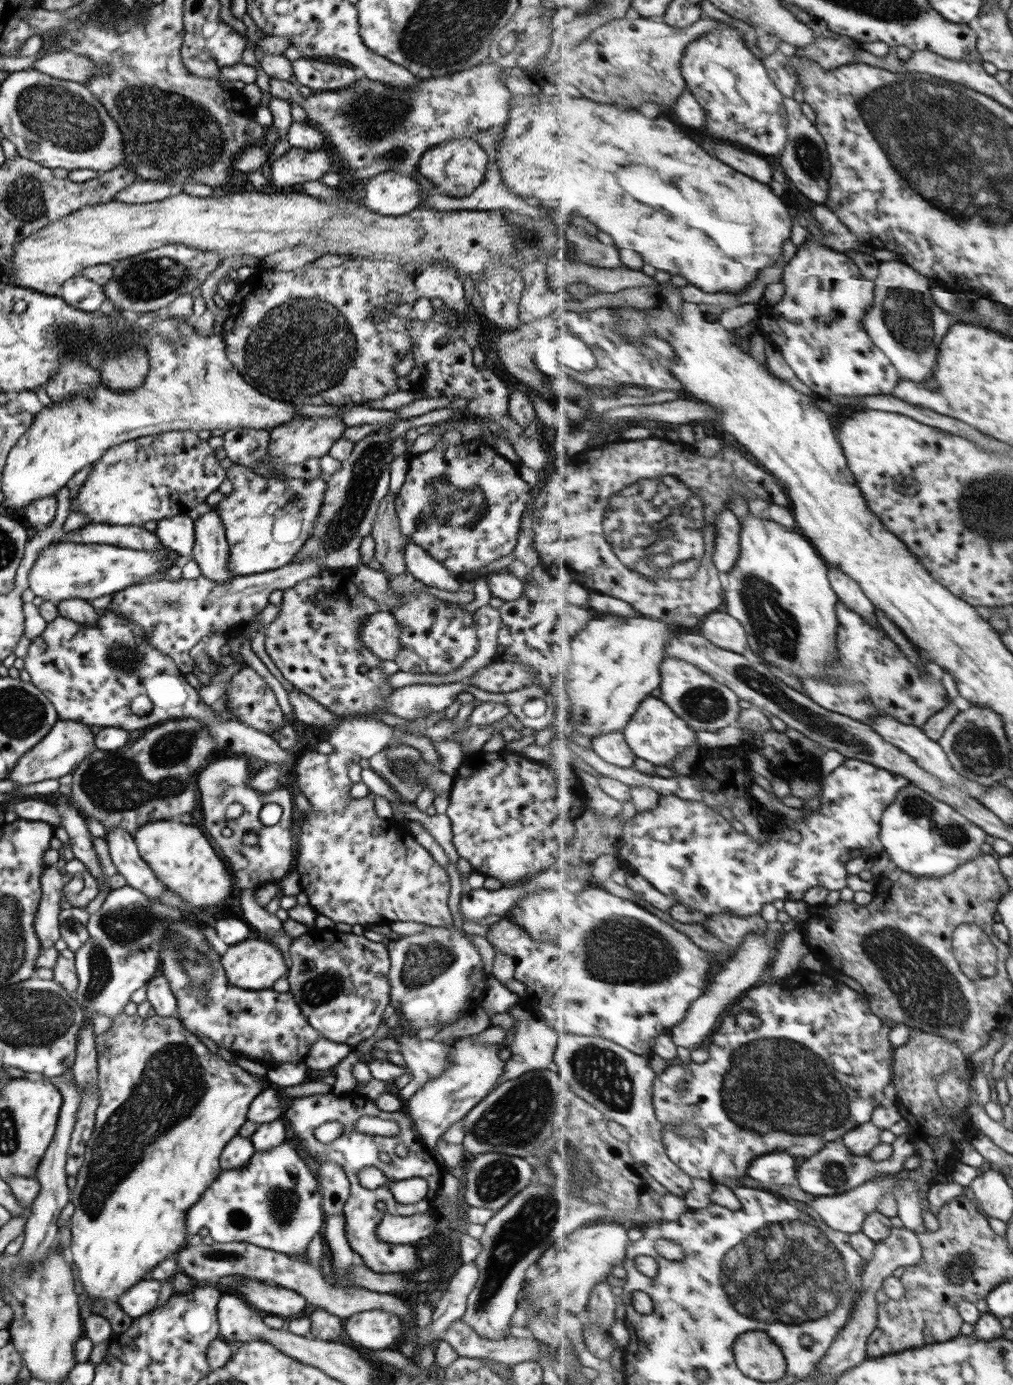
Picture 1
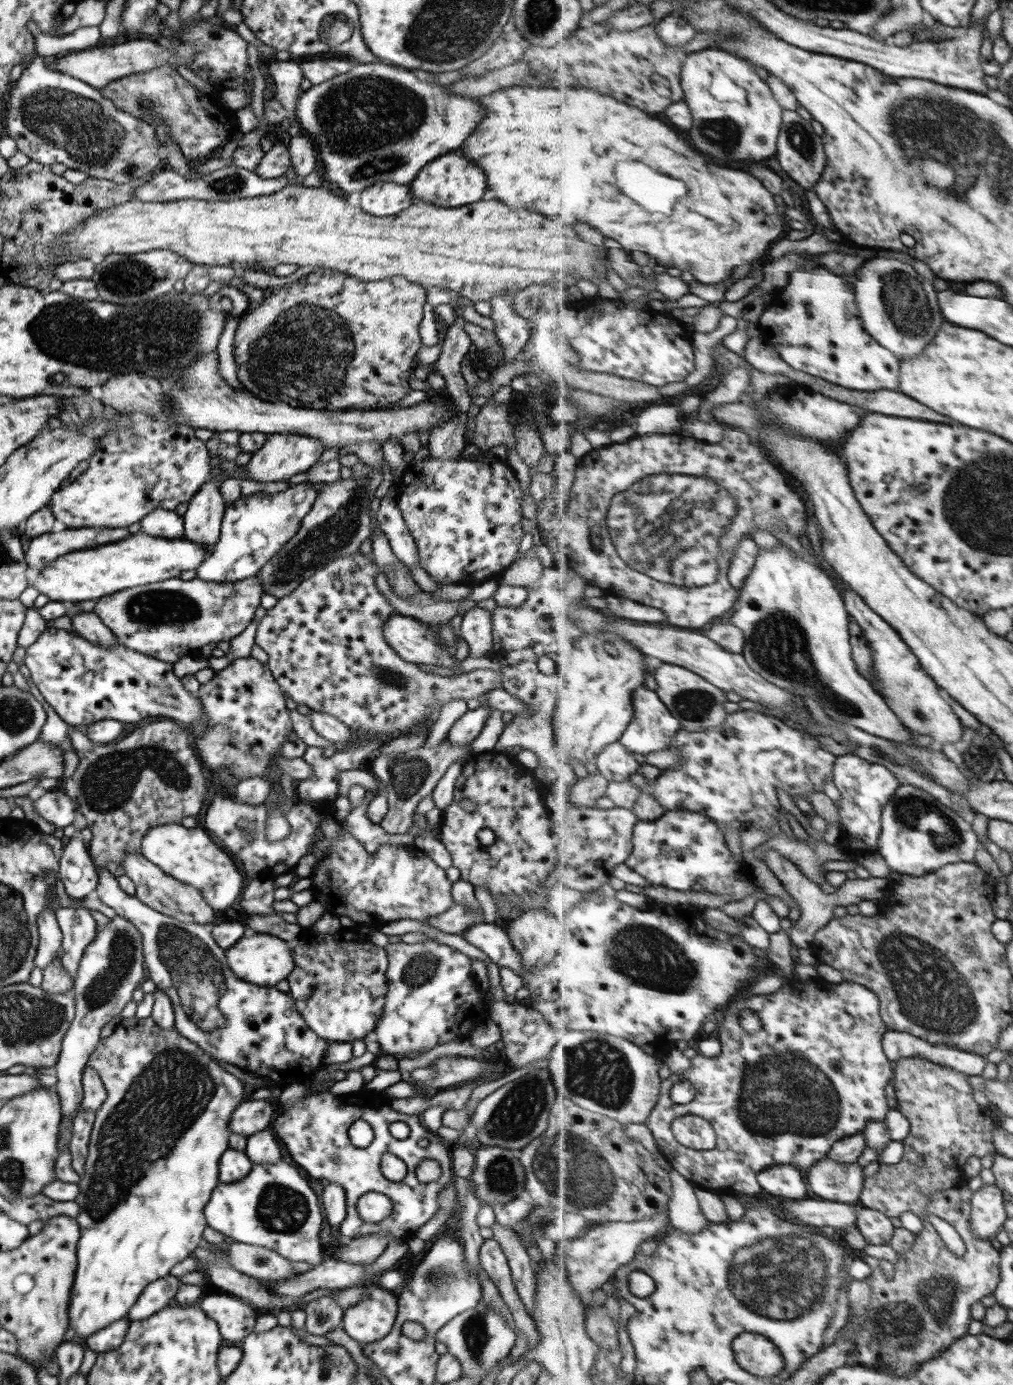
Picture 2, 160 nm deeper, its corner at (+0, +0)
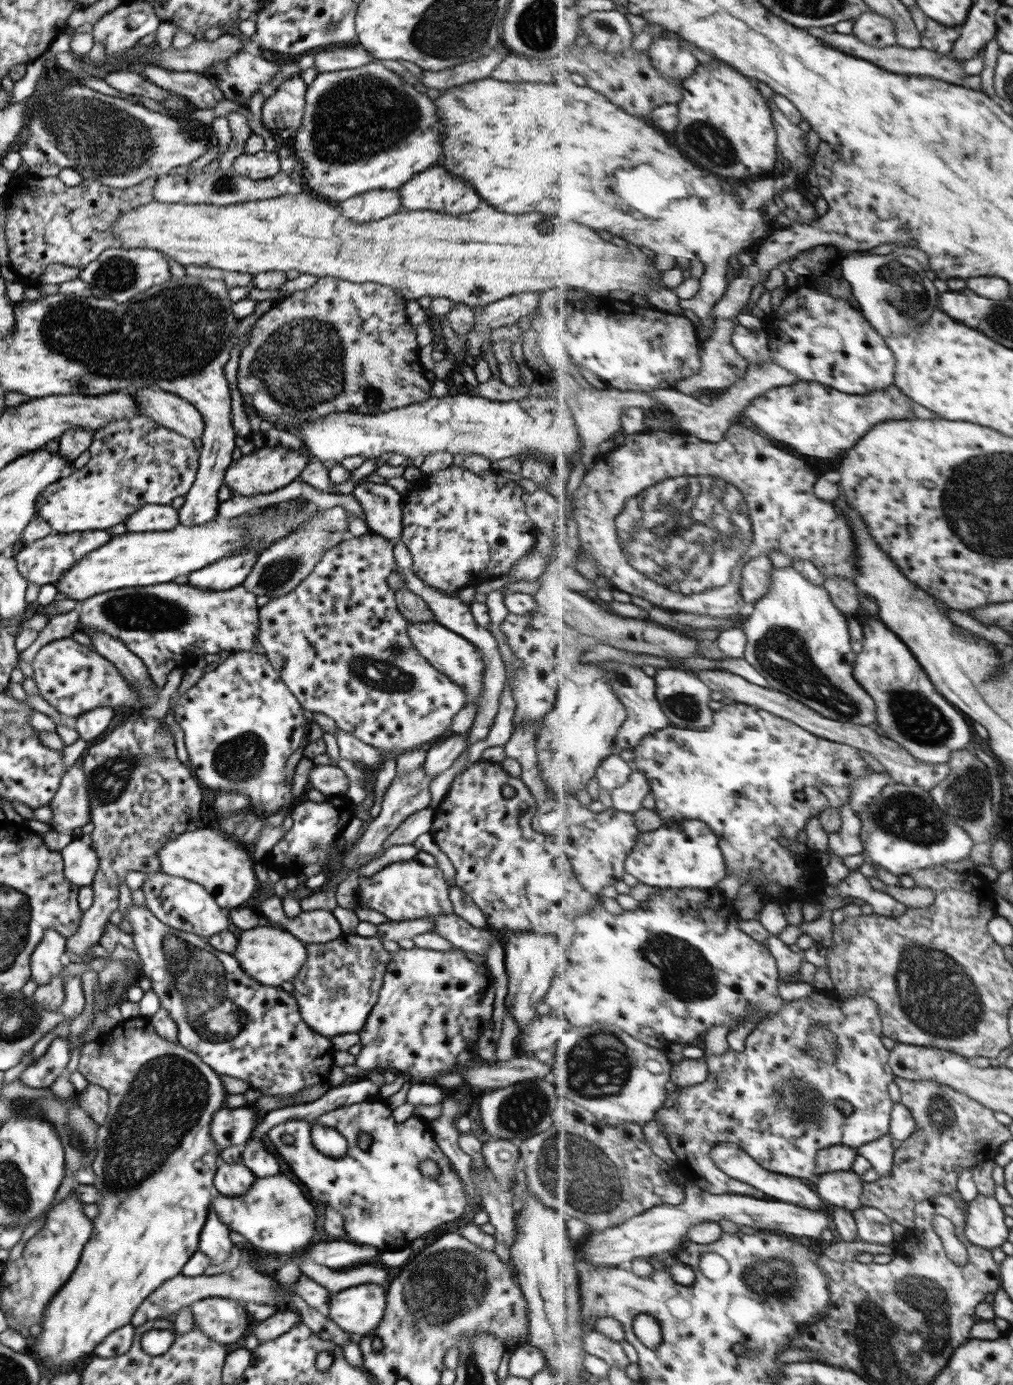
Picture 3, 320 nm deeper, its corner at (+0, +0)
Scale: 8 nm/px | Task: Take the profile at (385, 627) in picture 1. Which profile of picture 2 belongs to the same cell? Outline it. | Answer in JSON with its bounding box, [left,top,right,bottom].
[381,614,454,669]

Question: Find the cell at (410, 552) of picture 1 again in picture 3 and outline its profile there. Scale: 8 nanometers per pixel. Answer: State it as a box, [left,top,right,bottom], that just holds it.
[350,480,402,546]

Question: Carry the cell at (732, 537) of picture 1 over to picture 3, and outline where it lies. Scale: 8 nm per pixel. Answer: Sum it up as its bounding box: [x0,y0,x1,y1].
[741,554,773,602]

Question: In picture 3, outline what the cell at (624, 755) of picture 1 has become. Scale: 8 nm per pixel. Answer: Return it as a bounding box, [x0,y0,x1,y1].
[595,752,634,793]

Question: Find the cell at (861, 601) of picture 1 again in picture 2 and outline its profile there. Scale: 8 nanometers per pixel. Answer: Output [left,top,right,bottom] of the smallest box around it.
[841,585,964,751]

